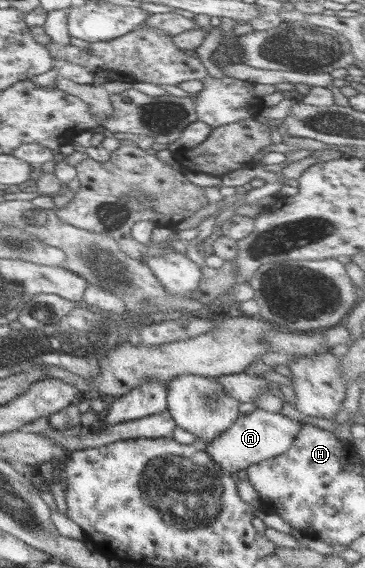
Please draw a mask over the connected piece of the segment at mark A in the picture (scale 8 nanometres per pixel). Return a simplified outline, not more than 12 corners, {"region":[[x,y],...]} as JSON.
{"region":[[240,413],[201,448],[236,473],[284,453],[300,425],[279,413]]}

